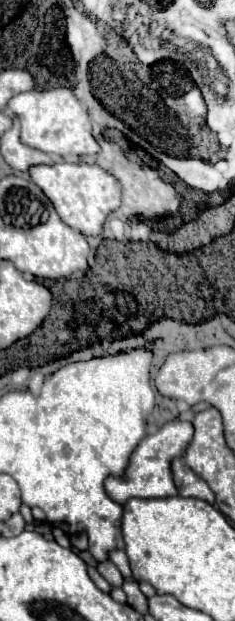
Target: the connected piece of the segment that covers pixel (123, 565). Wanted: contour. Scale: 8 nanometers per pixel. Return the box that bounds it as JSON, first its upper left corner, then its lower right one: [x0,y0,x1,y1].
[109,551,135,581]

